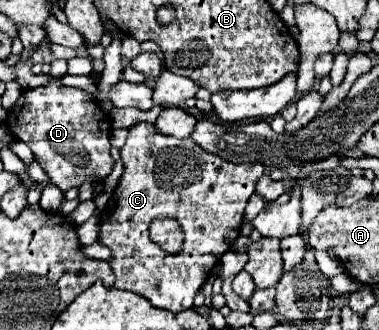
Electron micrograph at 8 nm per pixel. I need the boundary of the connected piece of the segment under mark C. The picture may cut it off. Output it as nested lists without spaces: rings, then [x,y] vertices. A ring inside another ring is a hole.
[[[135,123],[129,137],[121,147],[121,161],[125,171],[115,187],[105,211],[101,213],[99,241],[113,251],[109,261],[115,273],[115,287],[143,295],[151,305],[179,313],[193,307],[193,297],[207,281],[211,269],[219,263],[221,255],[233,247],[243,223],[243,209],[255,191],[257,179],[265,167],[261,163],[231,163],[199,149],[191,139],[167,137],[155,129],[153,123]],[[155,217],[173,217],[183,231],[183,249],[175,255],[165,253],[149,237],[149,225]]]

